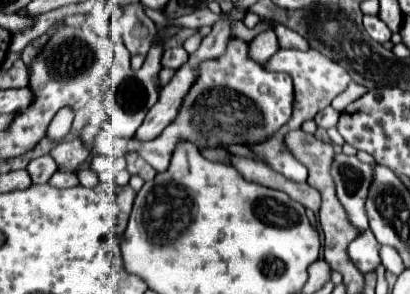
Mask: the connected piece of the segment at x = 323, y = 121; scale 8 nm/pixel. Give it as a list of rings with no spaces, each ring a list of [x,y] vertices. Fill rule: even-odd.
[[[325,107],[325,111],[319,111],[315,115],[315,123],[323,129],[331,129],[337,125],[337,119],[339,119],[339,113],[333,109],[333,107]]]

